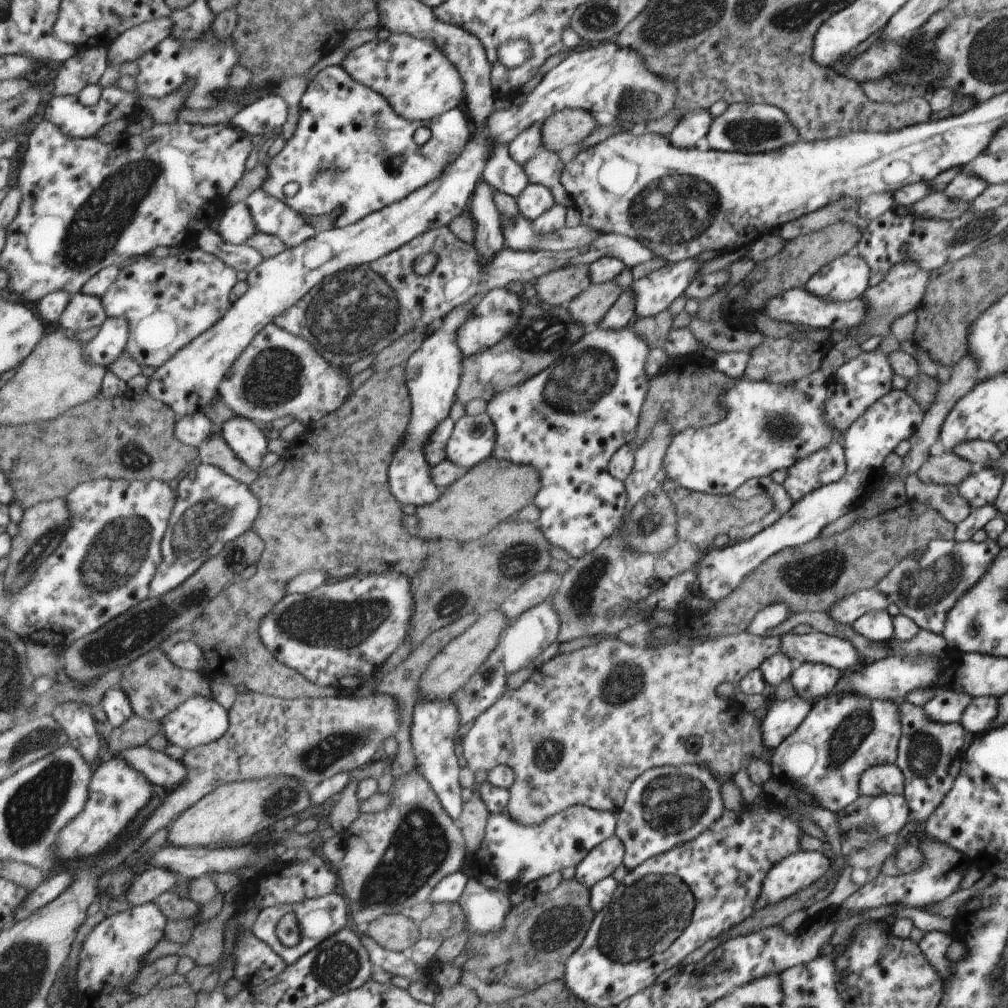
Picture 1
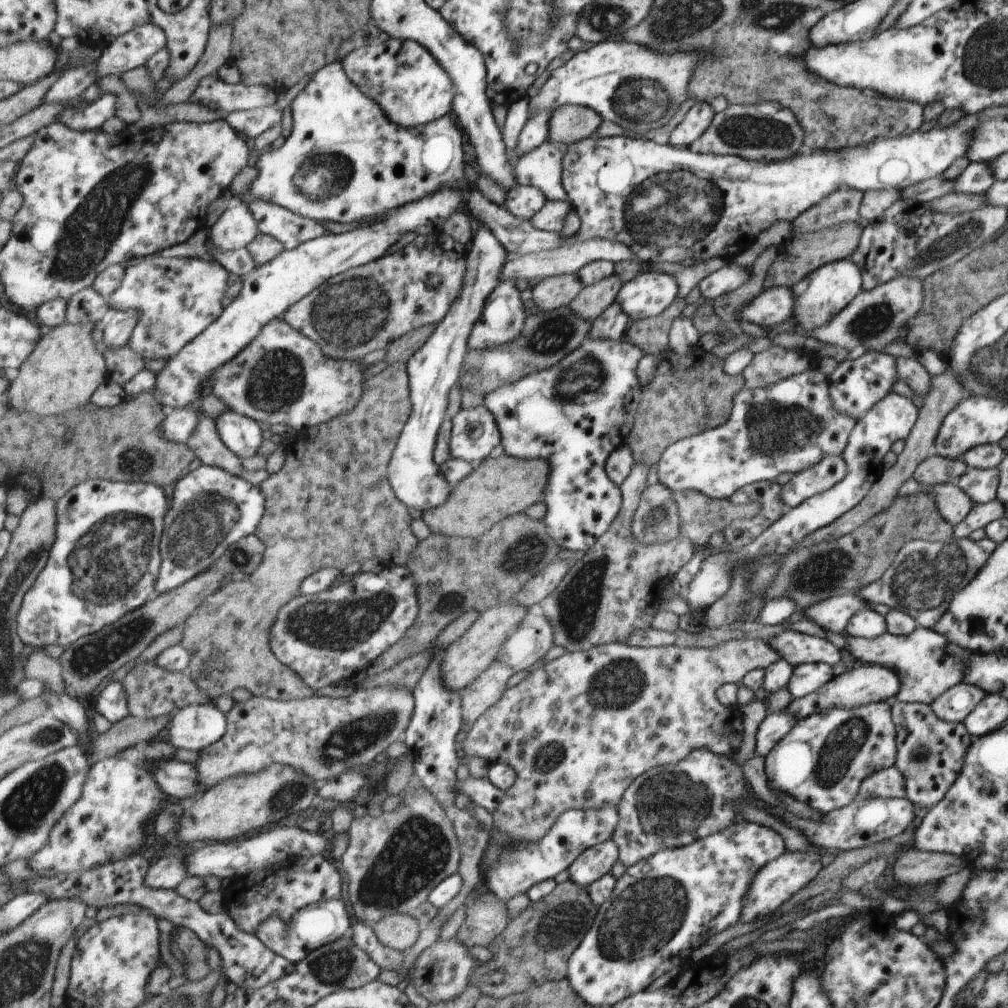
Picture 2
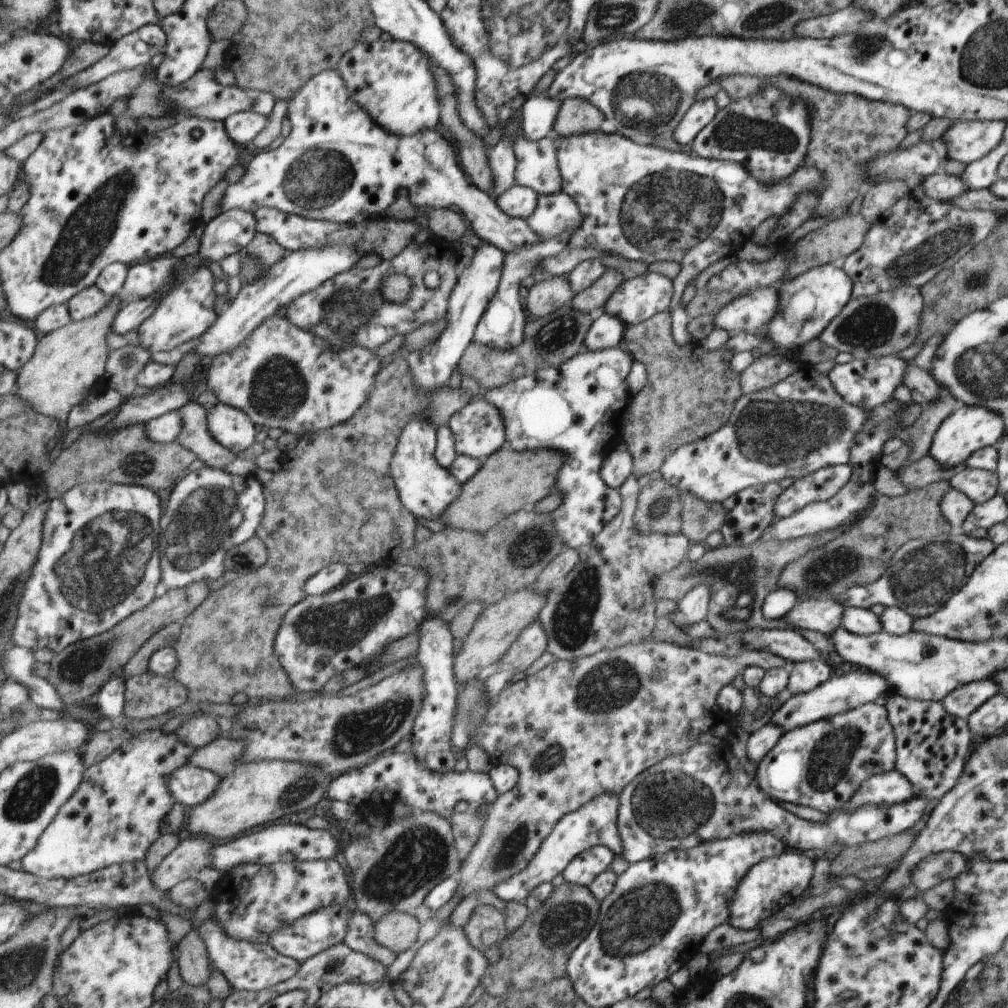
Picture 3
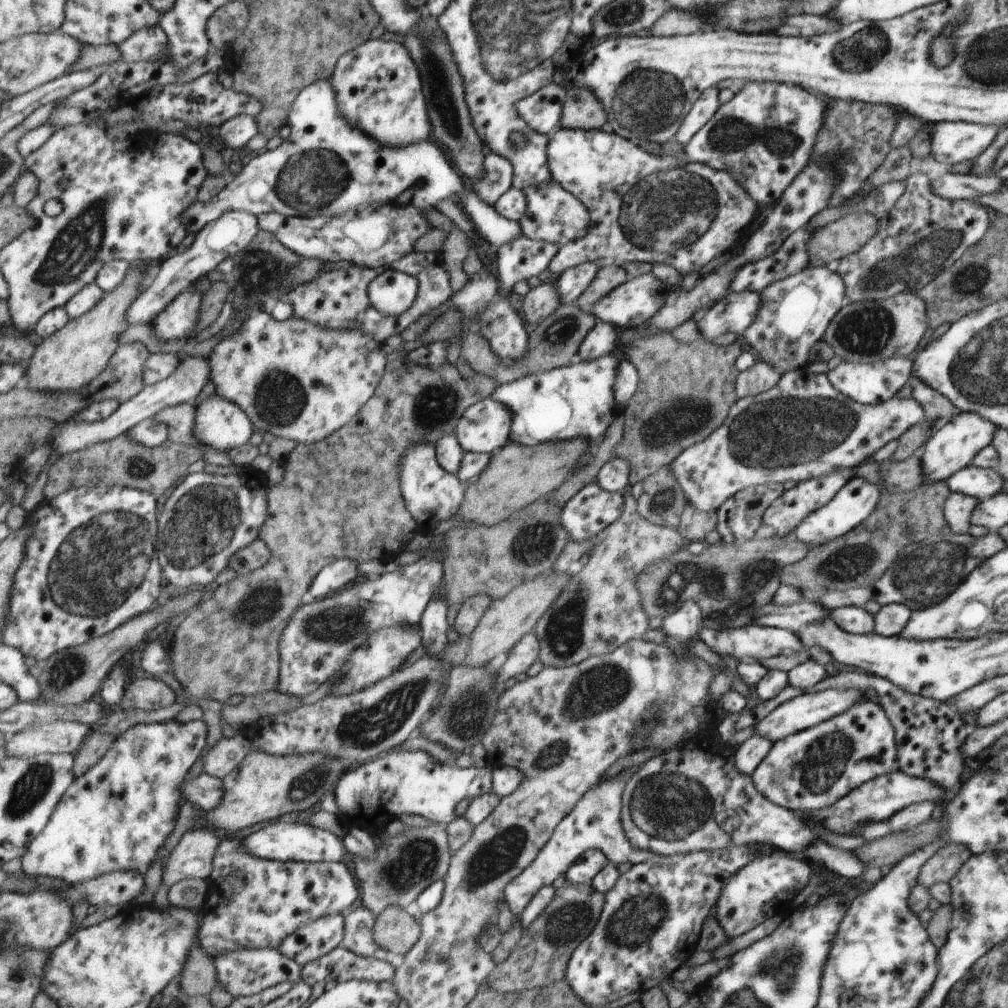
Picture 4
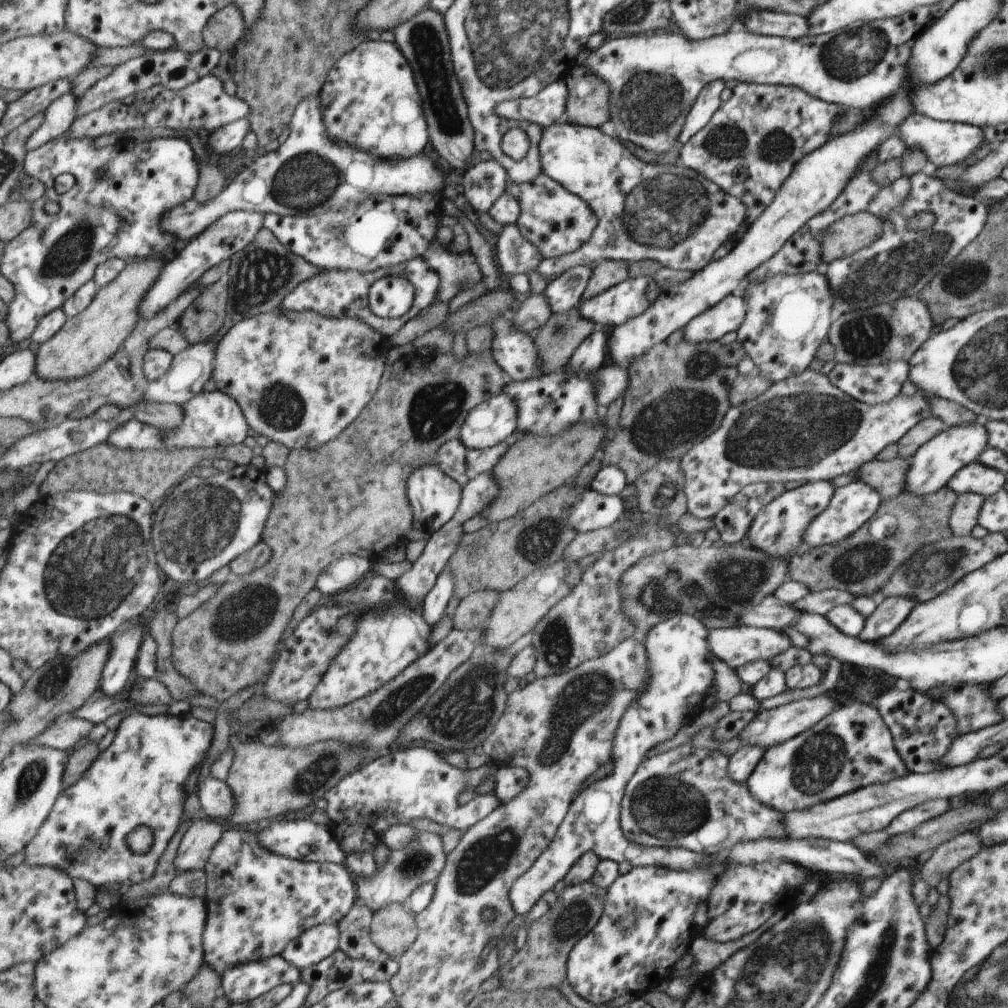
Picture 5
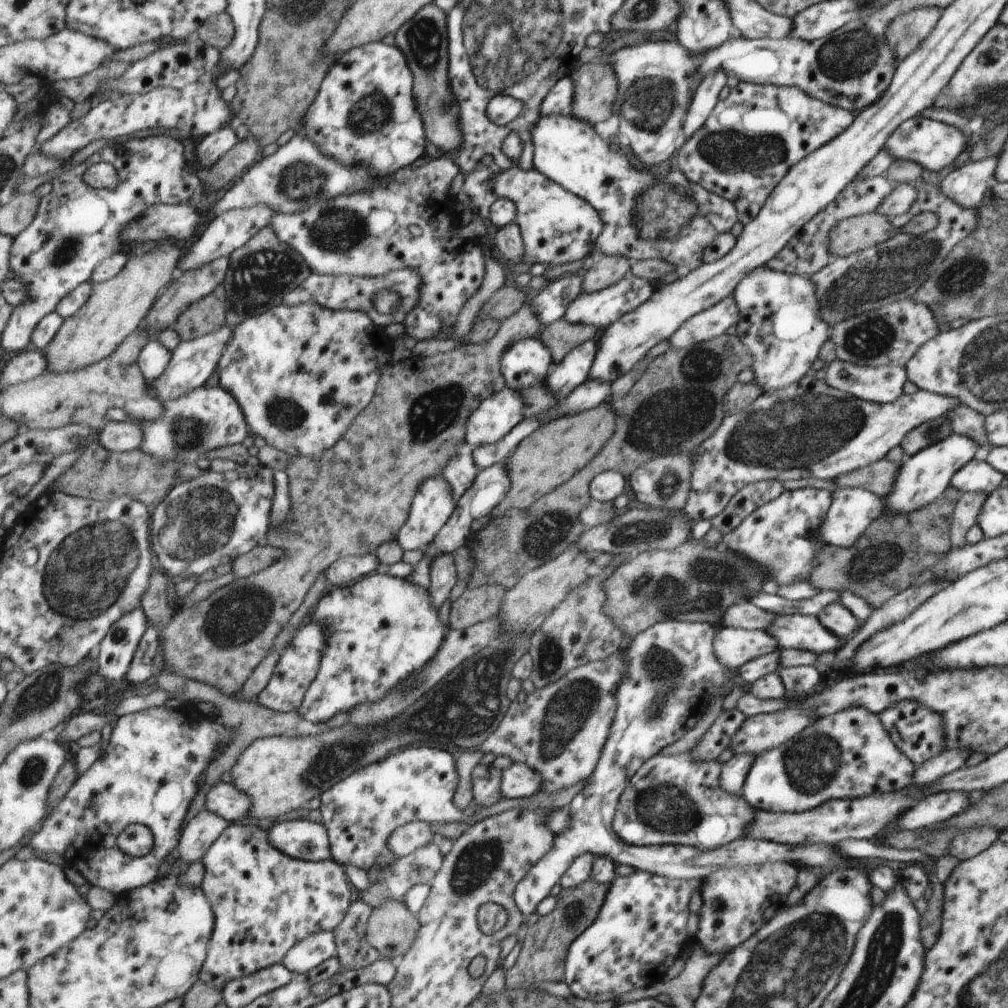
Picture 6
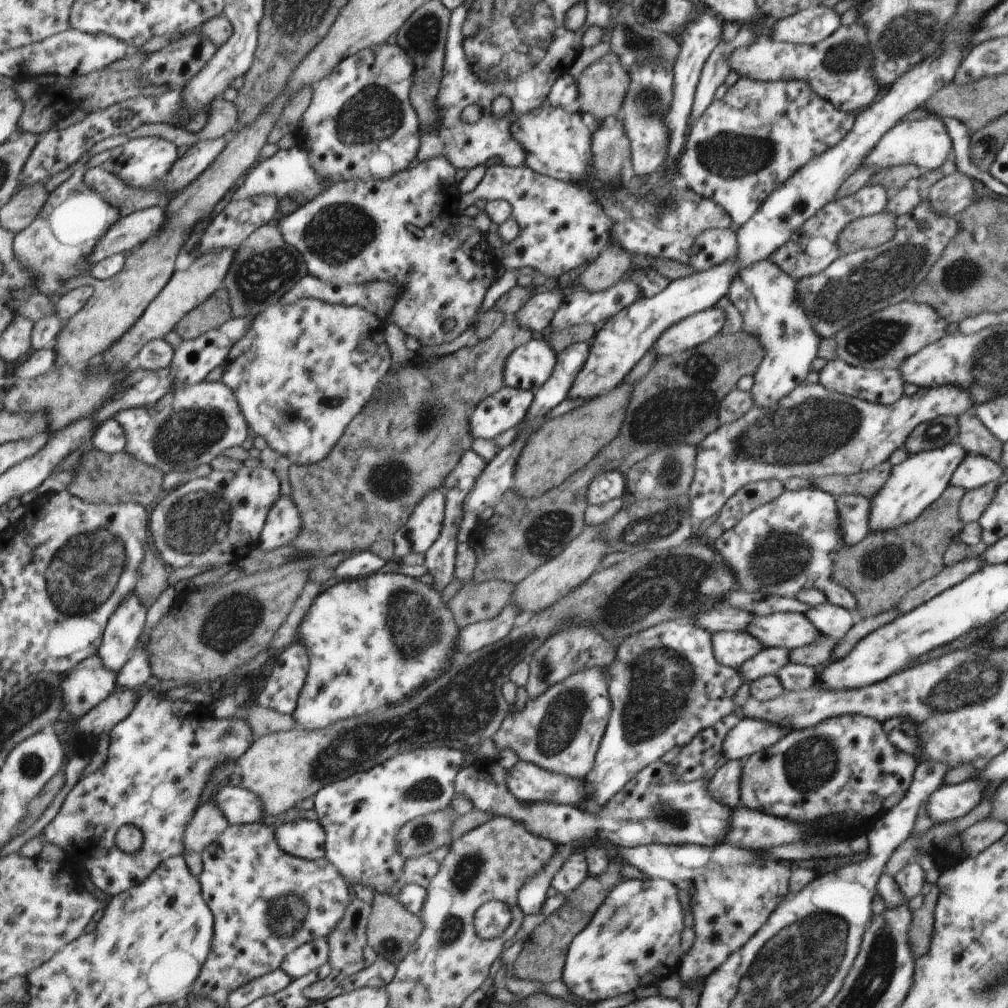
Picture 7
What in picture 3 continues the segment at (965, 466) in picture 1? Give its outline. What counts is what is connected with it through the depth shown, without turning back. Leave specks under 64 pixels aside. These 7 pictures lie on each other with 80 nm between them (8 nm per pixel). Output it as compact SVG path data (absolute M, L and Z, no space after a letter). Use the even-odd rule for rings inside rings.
M928 455L921 456L919 460L903 466L899 470L897 479L905 484L907 489L919 489L934 485L946 484L955 468L943 468Z

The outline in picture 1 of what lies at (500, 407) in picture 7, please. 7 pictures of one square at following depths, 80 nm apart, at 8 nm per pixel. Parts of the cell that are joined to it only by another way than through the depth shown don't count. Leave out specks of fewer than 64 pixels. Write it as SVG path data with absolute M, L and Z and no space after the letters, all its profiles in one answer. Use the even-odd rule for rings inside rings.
M488 411L464 415L456 422L448 442L447 459L458 464L462 470L471 470L493 454L496 440L495 423Z

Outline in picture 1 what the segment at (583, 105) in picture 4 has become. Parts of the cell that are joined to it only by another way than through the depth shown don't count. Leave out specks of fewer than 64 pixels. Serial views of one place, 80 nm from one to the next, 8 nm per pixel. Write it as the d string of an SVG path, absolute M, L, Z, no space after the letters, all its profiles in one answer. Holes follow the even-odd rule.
M563 109L553 113L542 126L542 139L548 151L559 152L569 144L580 145L598 126L596 115L581 109Z

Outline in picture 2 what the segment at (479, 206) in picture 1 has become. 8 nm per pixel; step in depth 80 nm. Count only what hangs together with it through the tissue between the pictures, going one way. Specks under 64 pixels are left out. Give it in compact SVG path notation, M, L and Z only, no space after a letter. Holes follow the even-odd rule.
M480 224L470 248L470 273L467 274L463 294L459 294L459 298L451 306L450 313L437 325L433 336L405 364L411 376L414 414L411 414L406 430L403 430L398 450L394 451L389 467L389 478L395 494L409 508L425 512L445 504L452 494L453 487L443 478L439 466L433 460L433 454L441 426L445 422L445 412L449 408L449 392L453 390L453 386L457 386L461 367L470 352L469 336L473 332L473 326L483 315L489 296L500 284L507 256L505 246L495 238L495 232L489 230L485 224Z

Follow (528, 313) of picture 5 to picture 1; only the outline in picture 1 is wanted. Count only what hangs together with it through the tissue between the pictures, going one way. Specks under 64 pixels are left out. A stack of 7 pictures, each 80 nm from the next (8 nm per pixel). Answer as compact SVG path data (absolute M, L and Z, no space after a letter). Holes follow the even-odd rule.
M588 265L563 267L538 278L535 289L538 298L548 307L569 304L589 285Z

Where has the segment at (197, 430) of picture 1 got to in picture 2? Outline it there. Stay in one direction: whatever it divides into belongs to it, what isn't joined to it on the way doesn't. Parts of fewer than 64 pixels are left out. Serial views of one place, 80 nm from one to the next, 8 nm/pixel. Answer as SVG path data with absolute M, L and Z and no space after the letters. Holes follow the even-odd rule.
M192 408L169 409L163 422L163 436L172 442L187 443L195 434L199 424L199 414Z

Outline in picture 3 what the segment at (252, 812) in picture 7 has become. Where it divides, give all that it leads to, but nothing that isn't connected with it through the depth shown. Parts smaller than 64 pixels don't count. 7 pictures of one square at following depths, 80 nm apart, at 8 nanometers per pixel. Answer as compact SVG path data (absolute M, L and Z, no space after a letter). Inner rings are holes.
M188 765L175 770L167 778L167 786L177 803L193 807L207 802L222 780L215 772Z

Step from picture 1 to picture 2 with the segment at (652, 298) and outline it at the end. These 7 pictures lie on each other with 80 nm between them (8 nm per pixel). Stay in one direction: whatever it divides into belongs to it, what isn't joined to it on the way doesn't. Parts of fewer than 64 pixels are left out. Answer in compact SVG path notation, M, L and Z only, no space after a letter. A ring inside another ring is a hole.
M661 272L639 273L623 284L617 296L630 321L660 314L677 296L677 284L671 275Z

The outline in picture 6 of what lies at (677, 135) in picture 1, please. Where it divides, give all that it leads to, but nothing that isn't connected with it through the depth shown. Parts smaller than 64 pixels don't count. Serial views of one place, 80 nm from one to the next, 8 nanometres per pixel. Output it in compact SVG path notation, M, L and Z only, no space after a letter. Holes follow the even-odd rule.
M723 72L707 74L703 82L699 82L698 89L694 92L689 108L683 120L682 136L687 140L697 128L701 127L711 110L718 102L720 90L726 86L726 76Z

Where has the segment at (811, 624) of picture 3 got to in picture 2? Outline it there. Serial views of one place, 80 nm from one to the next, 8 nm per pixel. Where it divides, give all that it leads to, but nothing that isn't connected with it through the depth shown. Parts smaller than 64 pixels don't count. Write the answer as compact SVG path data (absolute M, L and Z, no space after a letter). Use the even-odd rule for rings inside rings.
M848 592L820 601L802 612L809 622L813 622L825 633L837 632L839 634L859 610L867 610L871 606L869 602L863 602L859 594Z

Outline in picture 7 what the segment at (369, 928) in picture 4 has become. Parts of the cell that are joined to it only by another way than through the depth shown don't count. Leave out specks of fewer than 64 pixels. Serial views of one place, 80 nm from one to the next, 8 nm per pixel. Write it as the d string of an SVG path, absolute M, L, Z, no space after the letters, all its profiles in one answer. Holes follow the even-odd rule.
M356 899L346 911L345 917L337 925L336 930L328 937L331 944L331 966L333 970L328 979L317 982L310 989L307 989L305 994L312 1002L323 1001L331 996L331 992L339 986L339 982L343 982L347 976L361 972L365 968L369 968L380 959L380 955L368 944L368 925L373 912L372 904Z

